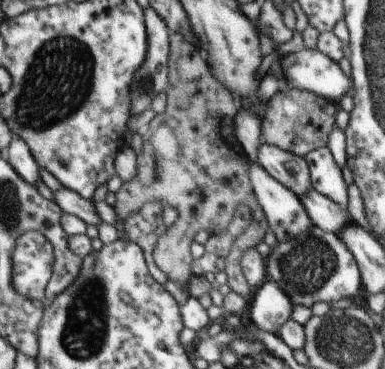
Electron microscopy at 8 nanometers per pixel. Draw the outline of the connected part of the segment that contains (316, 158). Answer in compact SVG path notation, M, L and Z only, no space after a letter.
M327 146L309 152L304 156L309 165L310 179L317 192L327 196L339 206L347 207L347 187L342 168L333 159Z

